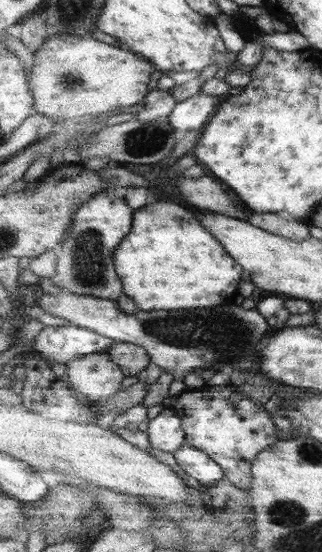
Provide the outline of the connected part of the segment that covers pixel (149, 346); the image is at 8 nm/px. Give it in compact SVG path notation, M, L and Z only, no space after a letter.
M39 290L38 299L30 304L22 297L24 305L37 305L49 314L62 317L76 327L83 327L90 331L105 335L115 342L132 343L142 346L151 357L151 362L158 365L162 371L174 376L170 393L179 396L186 391L184 377L188 373L199 373L208 367L222 368L222 363L238 365L242 361L248 363L246 369L258 371L261 363L256 353L261 354L269 343L262 343L266 337L274 335L270 323L258 309L246 309L241 304L224 303L222 307L208 307L208 309L180 309L180 311L142 311L129 314L122 311L116 300L94 296L85 296L60 290L57 296L43 294Z

